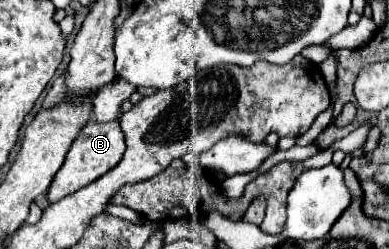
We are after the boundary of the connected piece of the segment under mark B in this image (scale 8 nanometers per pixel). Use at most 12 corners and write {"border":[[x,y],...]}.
{"border":[[119,120],[79,132],[47,202],[95,182],[125,154]]}

